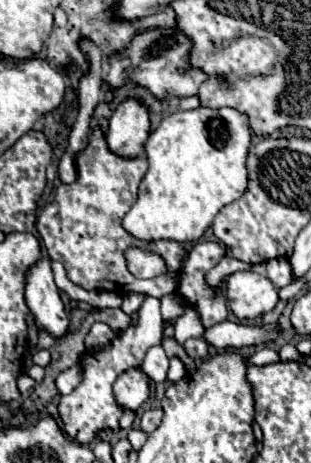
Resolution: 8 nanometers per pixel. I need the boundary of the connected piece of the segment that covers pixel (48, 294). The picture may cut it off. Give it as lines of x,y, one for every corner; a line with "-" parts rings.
40,258
34,262
26,272
24,284
26,304
32,310
38,328
48,330
54,338
64,336
68,330
68,316
54,284
50,258

